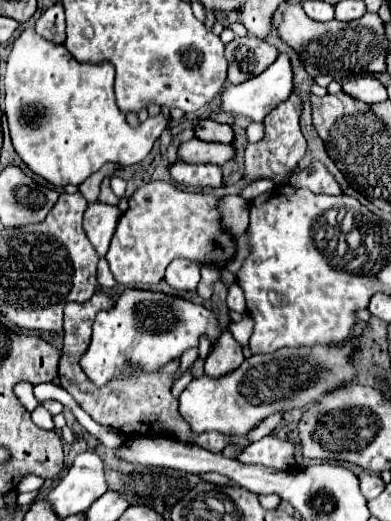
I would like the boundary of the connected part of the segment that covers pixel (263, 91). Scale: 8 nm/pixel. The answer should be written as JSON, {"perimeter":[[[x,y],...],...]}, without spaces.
{"perimeter":[[[281,54],[263,74],[239,84],[239,86],[225,86],[221,92],[221,104],[219,110],[221,112],[233,112],[233,114],[243,114],[255,122],[261,122],[265,118],[267,112],[271,112],[277,104],[281,104],[283,100],[289,98],[293,90],[293,70],[291,70],[291,62],[287,54]]]}

